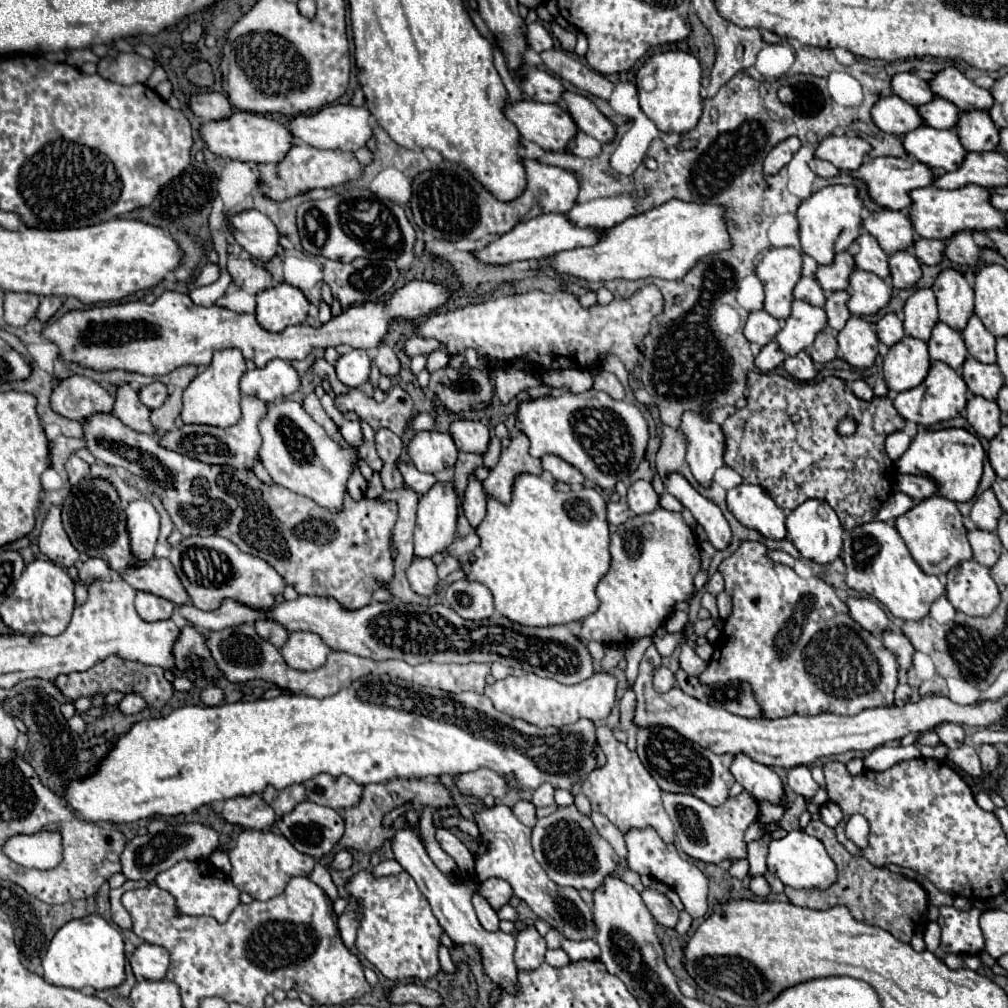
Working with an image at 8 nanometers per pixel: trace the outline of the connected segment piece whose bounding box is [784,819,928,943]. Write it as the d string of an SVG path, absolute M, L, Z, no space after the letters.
M820 819L818 821L810 821L804 829L808 835L814 835L816 839L820 839L828 851L828 855L832 857L832 861L838 867L838 881L826 889L792 889L786 887L786 897L790 899L790 903L798 905L798 907L808 907L808 909L830 909L836 905L844 905L848 907L848 911L852 913L854 919L864 921L868 925L876 925L886 929L888 933L892 933L898 941L908 943L914 935L916 929L916 919L922 919L922 915L928 909L928 895L926 891L912 879L900 875L900 873L892 873L886 867L876 867L870 861L866 861L862 855L850 855L844 845L838 843L836 833L832 827L824 825Z

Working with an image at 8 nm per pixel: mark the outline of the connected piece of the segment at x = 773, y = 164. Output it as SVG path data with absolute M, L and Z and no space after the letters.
M788 137L782 143L778 143L766 157L764 161L764 173L766 175L776 175L784 165L790 163L792 155L802 147L798 137Z

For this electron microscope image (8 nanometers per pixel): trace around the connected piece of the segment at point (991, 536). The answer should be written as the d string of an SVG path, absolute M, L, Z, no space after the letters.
M976 529L968 533L968 539L974 551L974 561L978 561L984 567L992 567L994 561L998 561L998 557L1002 555L1002 543L998 541L996 533Z

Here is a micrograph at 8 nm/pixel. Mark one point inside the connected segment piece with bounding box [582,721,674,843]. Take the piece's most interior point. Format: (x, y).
(622, 790)

